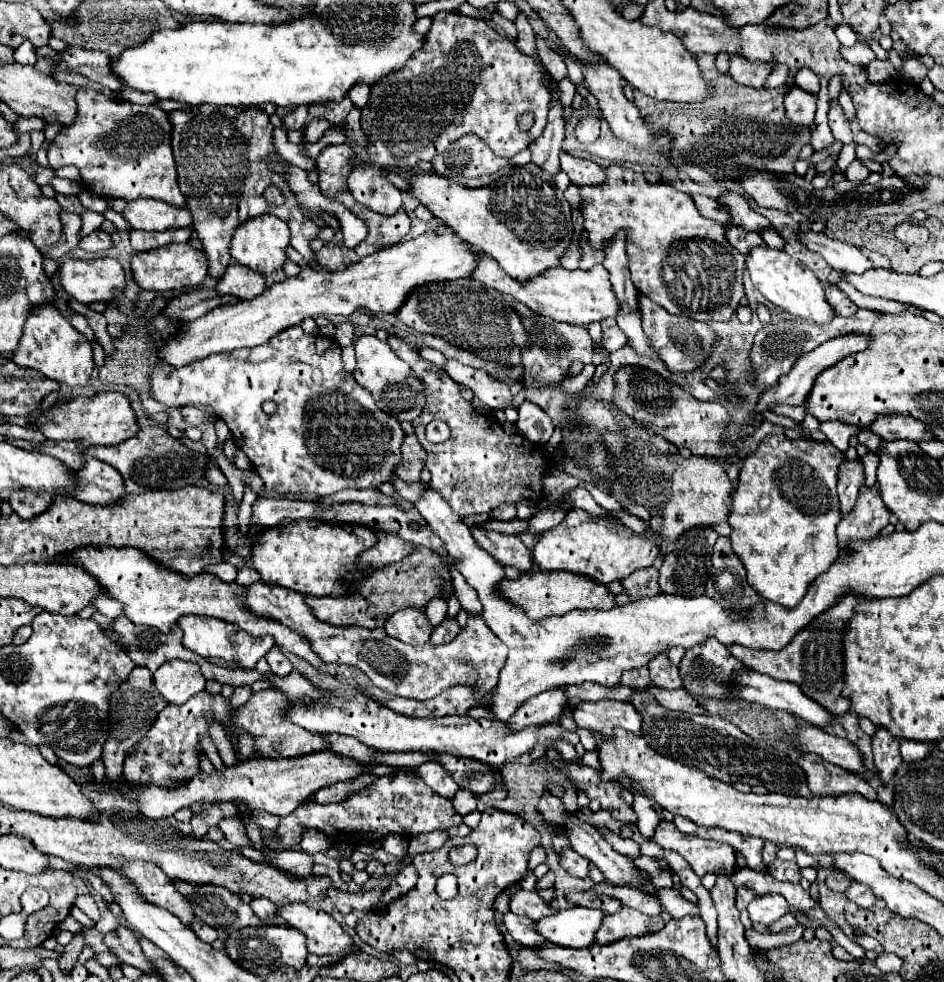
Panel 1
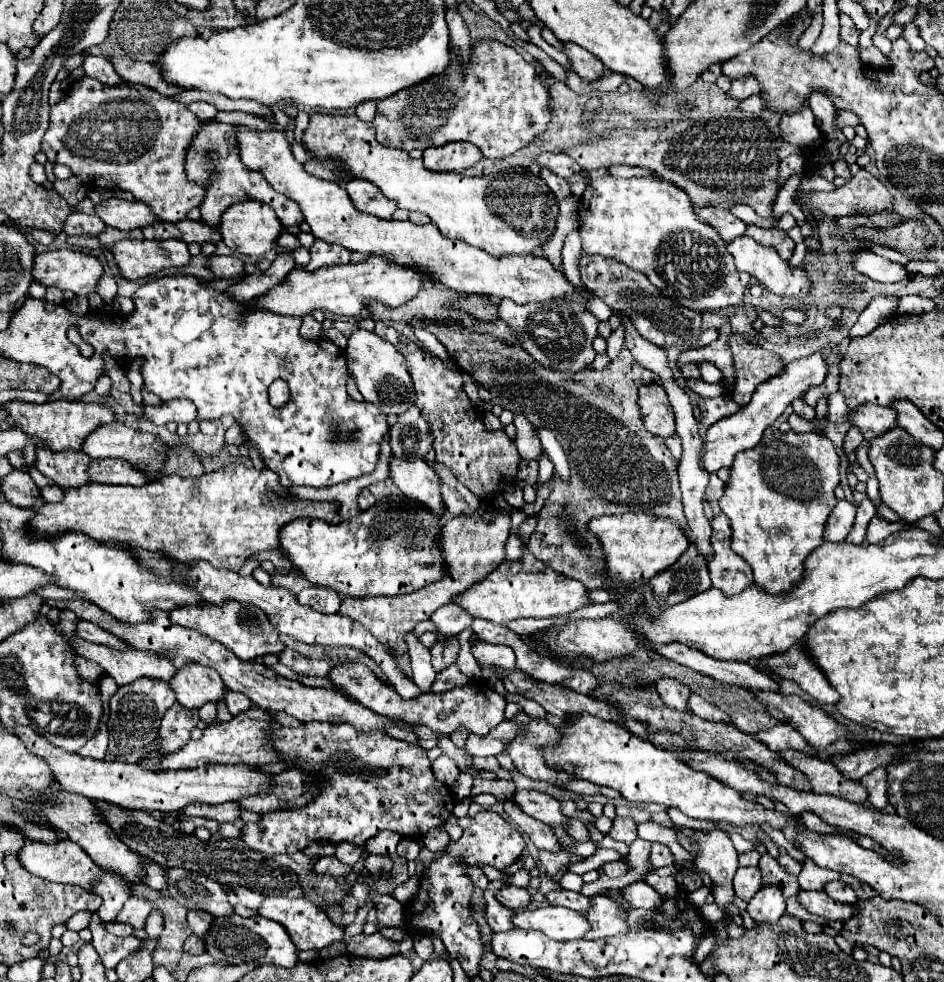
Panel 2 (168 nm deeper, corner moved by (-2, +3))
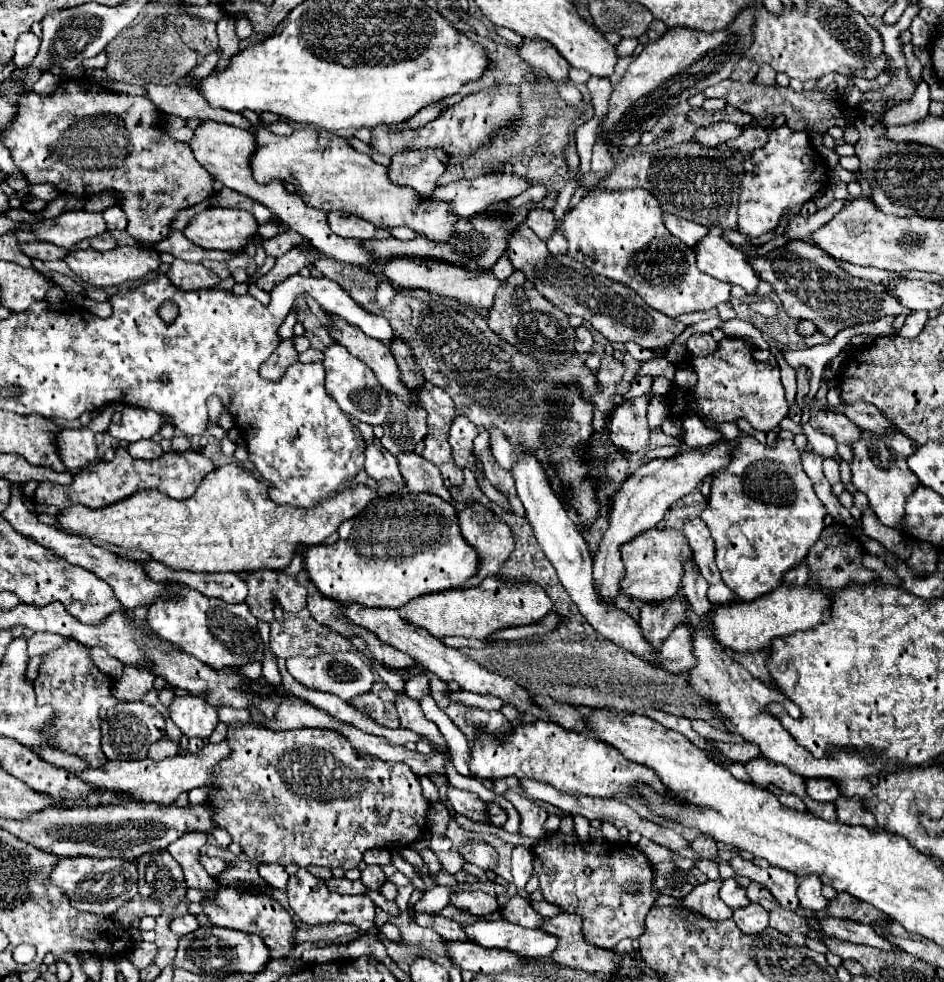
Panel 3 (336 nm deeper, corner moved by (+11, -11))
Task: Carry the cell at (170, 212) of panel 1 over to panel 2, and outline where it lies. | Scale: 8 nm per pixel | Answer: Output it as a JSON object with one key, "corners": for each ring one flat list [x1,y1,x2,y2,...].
{"corners":[[109,198,109,200,95,204,95,214,107,226,113,226,119,230,143,228,145,224,155,222,155,218,151,218,151,210,147,210,147,204,127,202,121,198]]}

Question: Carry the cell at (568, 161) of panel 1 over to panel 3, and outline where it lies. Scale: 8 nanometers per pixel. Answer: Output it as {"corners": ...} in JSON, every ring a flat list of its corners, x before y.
{"corners":[[498,172,438,186,430,198,452,202,458,216,474,216,478,212,484,212,490,204,498,200,514,198,526,192,530,186,534,186,534,182,524,176,518,176,514,172]]}

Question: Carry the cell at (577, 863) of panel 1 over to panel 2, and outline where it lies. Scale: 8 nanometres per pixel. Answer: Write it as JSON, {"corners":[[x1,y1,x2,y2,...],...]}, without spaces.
{"corners":[[505,800,503,808,505,808,505,814,511,818,511,822,517,828,521,828,525,834,529,834,531,842,539,850,549,850,549,852,559,852,561,850,561,846,557,842,557,836,553,834,553,830,547,824,543,824,543,822,531,818,531,816,527,816,527,814,523,814,519,810,519,806,515,806,513,800]]}

